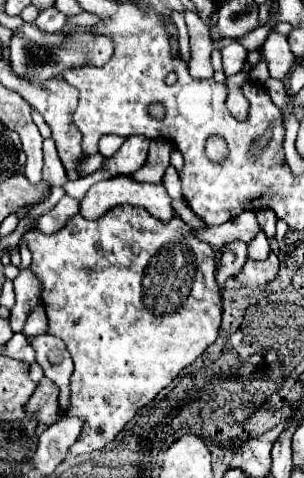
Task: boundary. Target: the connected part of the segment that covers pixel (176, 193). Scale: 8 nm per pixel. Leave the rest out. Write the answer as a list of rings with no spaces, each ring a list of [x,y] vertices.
[[[168,166],[168,168],[166,168],[166,174],[164,174],[162,184],[164,184],[164,188],[166,188],[166,192],[168,192],[170,198],[174,198],[174,200],[176,200],[176,198],[182,198],[182,196],[180,196],[182,184],[180,184],[180,176],[178,176],[178,172],[176,172],[174,166]]]

